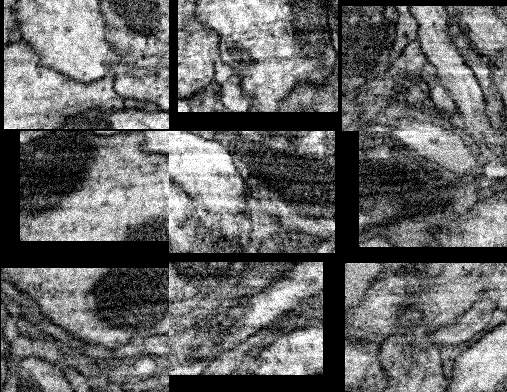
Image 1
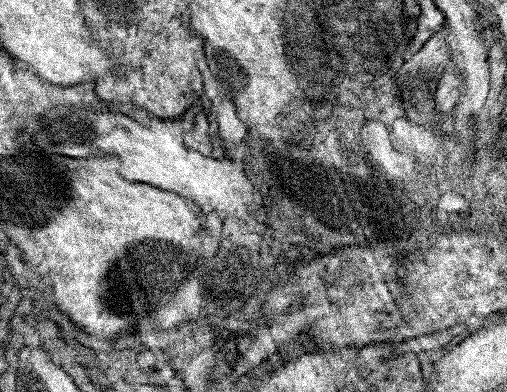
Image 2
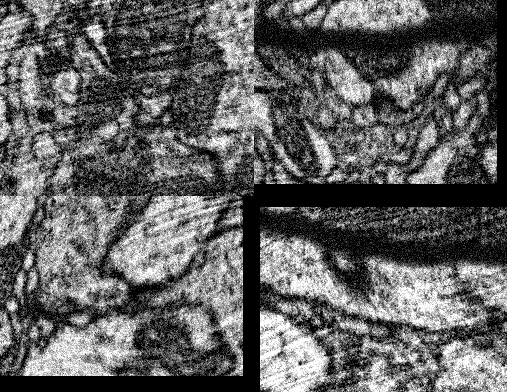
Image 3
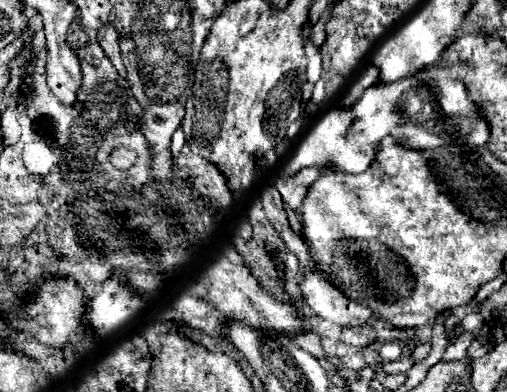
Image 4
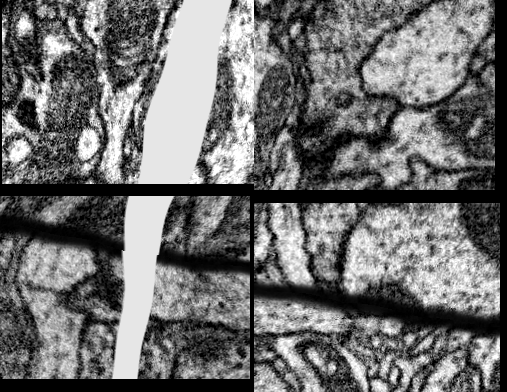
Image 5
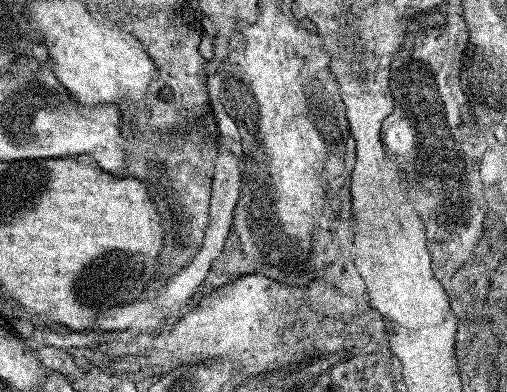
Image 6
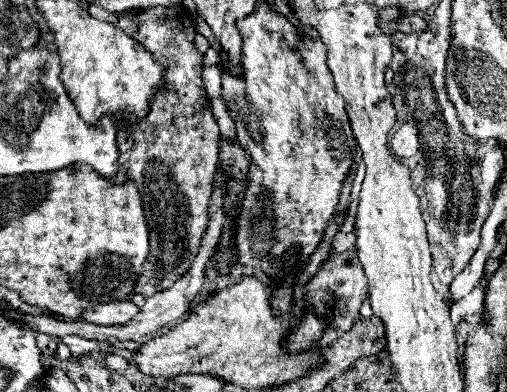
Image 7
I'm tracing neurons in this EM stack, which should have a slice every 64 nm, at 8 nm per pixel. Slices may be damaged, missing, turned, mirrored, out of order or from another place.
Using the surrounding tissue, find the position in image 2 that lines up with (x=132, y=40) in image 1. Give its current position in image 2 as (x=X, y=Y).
(x=112, y=34)

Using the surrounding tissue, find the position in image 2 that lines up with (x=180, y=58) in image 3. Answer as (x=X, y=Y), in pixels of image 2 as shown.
(x=330, y=40)

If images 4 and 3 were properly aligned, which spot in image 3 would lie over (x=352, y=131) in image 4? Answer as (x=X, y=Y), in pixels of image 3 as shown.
(x=101, y=352)

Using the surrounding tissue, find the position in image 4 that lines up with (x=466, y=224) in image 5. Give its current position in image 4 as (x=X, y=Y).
(x=443, y=186)

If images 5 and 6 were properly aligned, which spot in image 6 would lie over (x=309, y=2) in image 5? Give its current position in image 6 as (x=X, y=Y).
(x=197, y=1)

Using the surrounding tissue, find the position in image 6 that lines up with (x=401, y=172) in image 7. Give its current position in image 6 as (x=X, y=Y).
(x=395, y=165)

